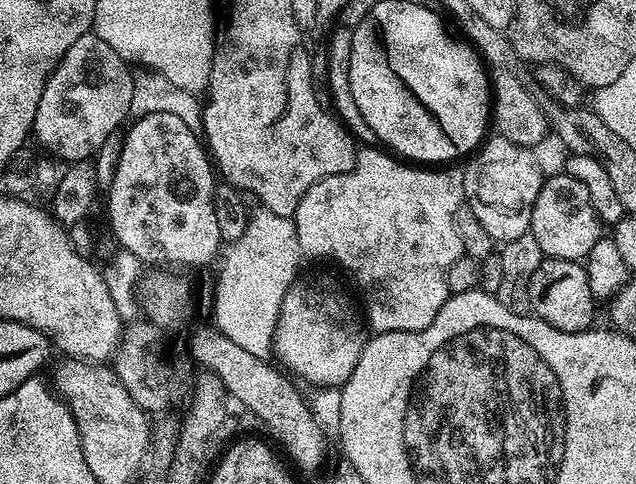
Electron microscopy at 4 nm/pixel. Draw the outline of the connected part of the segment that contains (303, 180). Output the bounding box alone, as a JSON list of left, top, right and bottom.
[202,18,356,202]

